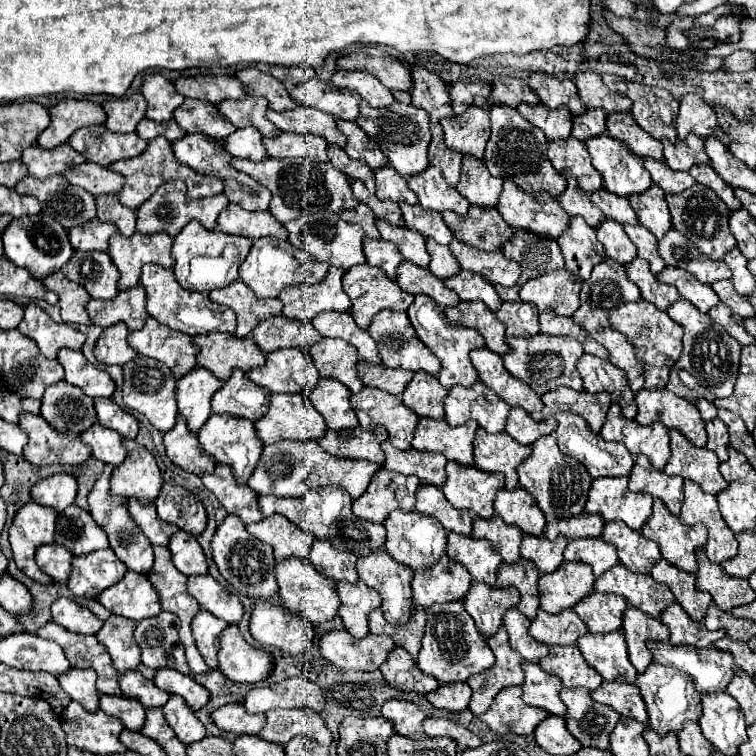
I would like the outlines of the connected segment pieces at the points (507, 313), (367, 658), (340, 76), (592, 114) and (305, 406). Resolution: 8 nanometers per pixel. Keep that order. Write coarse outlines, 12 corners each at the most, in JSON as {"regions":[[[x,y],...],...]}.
{"regions":[[[505,301],[495,315],[509,337],[539,331],[537,309]],[[329,631],[321,655],[341,669],[375,671],[395,647],[389,635]],[[335,71],[339,89],[357,91],[371,107],[395,101],[377,77],[363,71]],[[587,109],[573,117],[571,135],[587,141],[605,131],[605,113]],[[273,393],[255,431],[269,445],[317,441],[327,427],[301,393]]]}

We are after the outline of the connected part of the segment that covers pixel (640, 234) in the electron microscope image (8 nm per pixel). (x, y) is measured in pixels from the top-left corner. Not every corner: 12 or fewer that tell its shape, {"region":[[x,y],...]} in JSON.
{"region":[[623,225],[635,243],[637,255],[659,273],[665,261],[657,251],[657,239],[643,225]]}

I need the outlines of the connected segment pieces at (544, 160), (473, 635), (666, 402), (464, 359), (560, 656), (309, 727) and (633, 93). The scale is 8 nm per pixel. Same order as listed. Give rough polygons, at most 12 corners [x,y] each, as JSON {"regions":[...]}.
{"regions":[[[493,105],[489,173],[525,191],[563,193],[549,141],[517,109]],[[461,601],[427,607],[417,665],[467,681],[495,657]],[[641,389],[635,419],[659,421],[705,447],[705,423],[669,389]],[[419,293],[407,309],[419,339],[441,359],[443,387],[471,387],[479,331],[449,323]],[[553,645],[539,659],[565,687],[597,689],[603,677],[577,645]],[[273,709],[259,737],[285,745],[307,735],[331,745],[331,733],[313,709]],[[609,73],[611,91],[633,101],[631,115],[653,139],[677,141],[677,99],[669,91]]]}

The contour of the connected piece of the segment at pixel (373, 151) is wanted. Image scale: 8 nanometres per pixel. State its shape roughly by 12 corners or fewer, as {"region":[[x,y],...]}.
{"region":[[337,119],[347,137],[345,153],[371,169],[387,157],[355,121]]}

